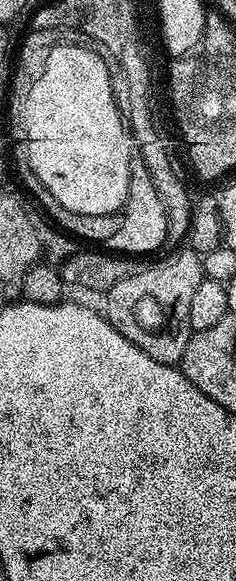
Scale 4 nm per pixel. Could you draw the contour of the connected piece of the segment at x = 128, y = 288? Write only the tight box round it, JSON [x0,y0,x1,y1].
[106,248,204,364]

